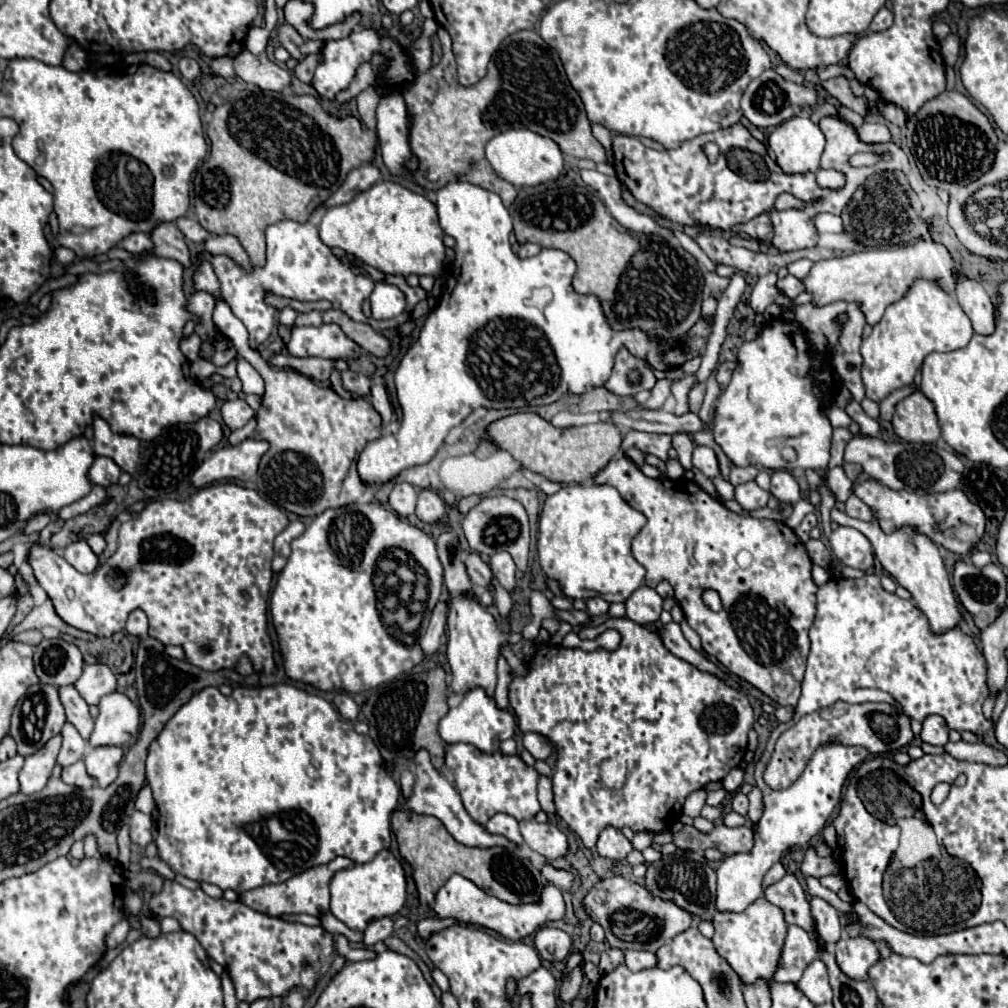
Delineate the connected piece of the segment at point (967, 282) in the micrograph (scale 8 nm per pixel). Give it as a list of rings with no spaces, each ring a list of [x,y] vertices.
[[[959,278],[955,294],[963,312],[969,316],[973,330],[981,336],[991,336],[995,332],[995,310],[981,282],[975,278]]]

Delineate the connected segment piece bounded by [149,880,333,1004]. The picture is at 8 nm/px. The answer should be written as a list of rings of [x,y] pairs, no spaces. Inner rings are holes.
[[[165,880],[165,886],[159,894],[155,894],[149,900],[149,912],[153,916],[171,916],[177,918],[181,928],[185,932],[195,934],[195,938],[201,942],[201,946],[207,950],[209,958],[219,962],[227,974],[233,980],[237,1000],[241,1002],[255,1002],[259,998],[287,998],[291,992],[301,992],[305,996],[311,996],[317,984],[317,976],[323,968],[323,964],[333,954],[333,936],[323,930],[321,926],[303,926],[299,922],[285,922],[281,918],[273,918],[267,914],[261,914],[257,910],[251,910],[243,902],[229,902],[223,898],[211,898],[201,888],[189,890],[173,880]]]

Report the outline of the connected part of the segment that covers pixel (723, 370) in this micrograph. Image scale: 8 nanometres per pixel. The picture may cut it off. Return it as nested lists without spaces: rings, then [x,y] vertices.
[[[725,362],[725,364],[721,364],[719,368],[717,368],[717,382],[721,384],[721,388],[725,388],[727,386],[727,382],[731,380],[731,372],[733,372],[733,368],[735,368],[735,362]]]

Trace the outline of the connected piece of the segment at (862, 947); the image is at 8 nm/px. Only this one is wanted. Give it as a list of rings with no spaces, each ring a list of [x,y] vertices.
[[[843,936],[837,942],[835,954],[839,968],[855,980],[867,980],[867,970],[881,958],[877,944],[865,936],[849,936],[847,940]]]

